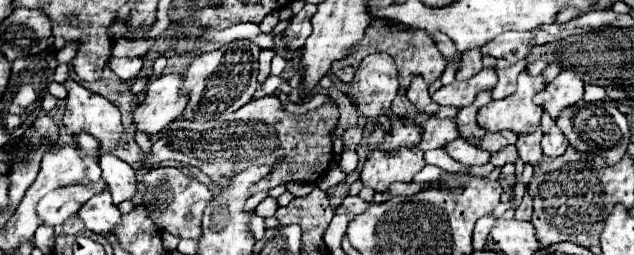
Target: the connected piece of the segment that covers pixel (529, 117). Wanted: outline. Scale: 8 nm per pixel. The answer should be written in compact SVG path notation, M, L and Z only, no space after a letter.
M527 69L519 73L517 91L505 99L489 101L477 113L477 123L485 131L511 129L515 133L533 133L539 127L543 107L533 97L545 89L543 75L531 75Z

